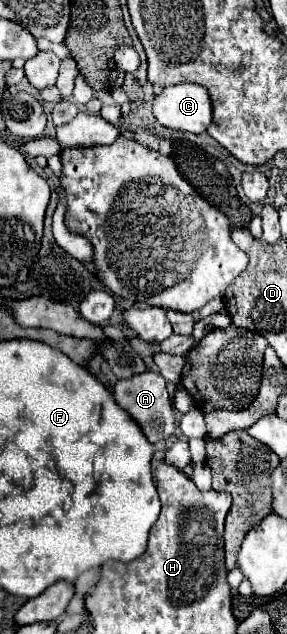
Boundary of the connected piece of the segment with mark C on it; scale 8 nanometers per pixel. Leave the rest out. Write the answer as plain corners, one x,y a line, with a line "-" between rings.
195,83
165,87
153,101
155,119
169,129
205,133
211,125
211,101
205,87

